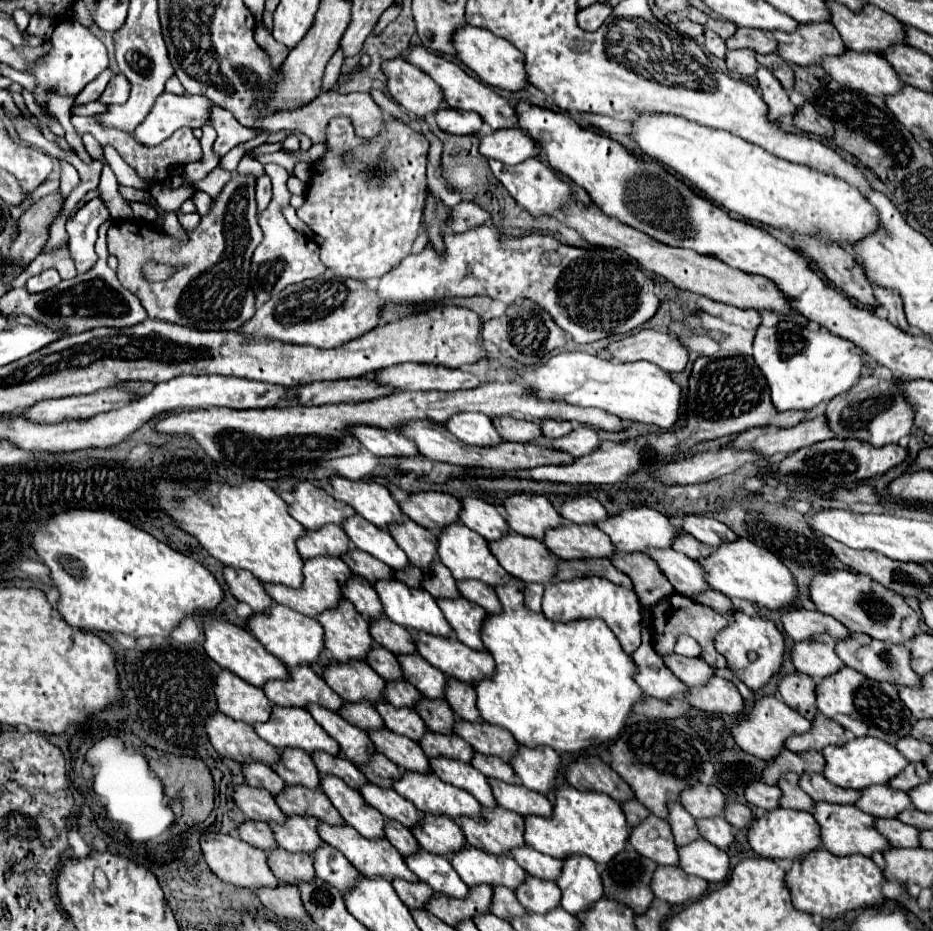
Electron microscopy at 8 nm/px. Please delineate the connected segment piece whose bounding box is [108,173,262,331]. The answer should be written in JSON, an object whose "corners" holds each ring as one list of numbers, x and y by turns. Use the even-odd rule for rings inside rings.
{"corners":[[232,173,230,181,224,185,220,195,212,199,210,213,200,219,194,231,188,231,188,241,176,241,176,237,168,237,168,233,164,233,162,227,144,219,118,221,108,229,108,253,118,259,118,269,116,269,118,281,140,299,148,317,196,329,212,329,212,331,240,329,240,325,244,325,248,319,254,317,256,295,252,293,248,273,250,273,252,253,260,241,262,241,262,229,258,225,258,209,256,209,256,177,240,173],[150,259,168,265,182,265,182,269,176,271,168,281,148,283,142,277,142,265]]}

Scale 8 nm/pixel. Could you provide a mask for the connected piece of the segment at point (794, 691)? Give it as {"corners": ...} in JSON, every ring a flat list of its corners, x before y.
{"corners":[[802,673,784,675,778,681,778,693,782,695,784,703,788,703,794,711,798,711,808,721,816,715,816,683,812,677]]}

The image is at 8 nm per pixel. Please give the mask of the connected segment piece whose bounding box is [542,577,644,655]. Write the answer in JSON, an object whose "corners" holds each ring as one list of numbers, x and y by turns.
{"corners":[[574,577,572,581,552,581,546,585,544,599,542,599,542,613,552,621,572,621,572,619,592,619,600,617,618,637,622,649,630,655,642,643,642,607,640,599,636,597,634,587,614,585,604,577]]}

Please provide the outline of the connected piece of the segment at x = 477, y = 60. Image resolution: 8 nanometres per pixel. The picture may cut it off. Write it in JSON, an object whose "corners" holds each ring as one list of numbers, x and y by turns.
{"corners":[[466,25,464,29,460,29,454,35,454,47,458,51,458,57,462,59,462,63,466,67,470,67,484,83,498,87,498,89,506,89,506,91,522,91,526,89,528,75,524,75,524,55,508,41,496,37,494,33,488,33,486,29,478,29,472,25]]}

